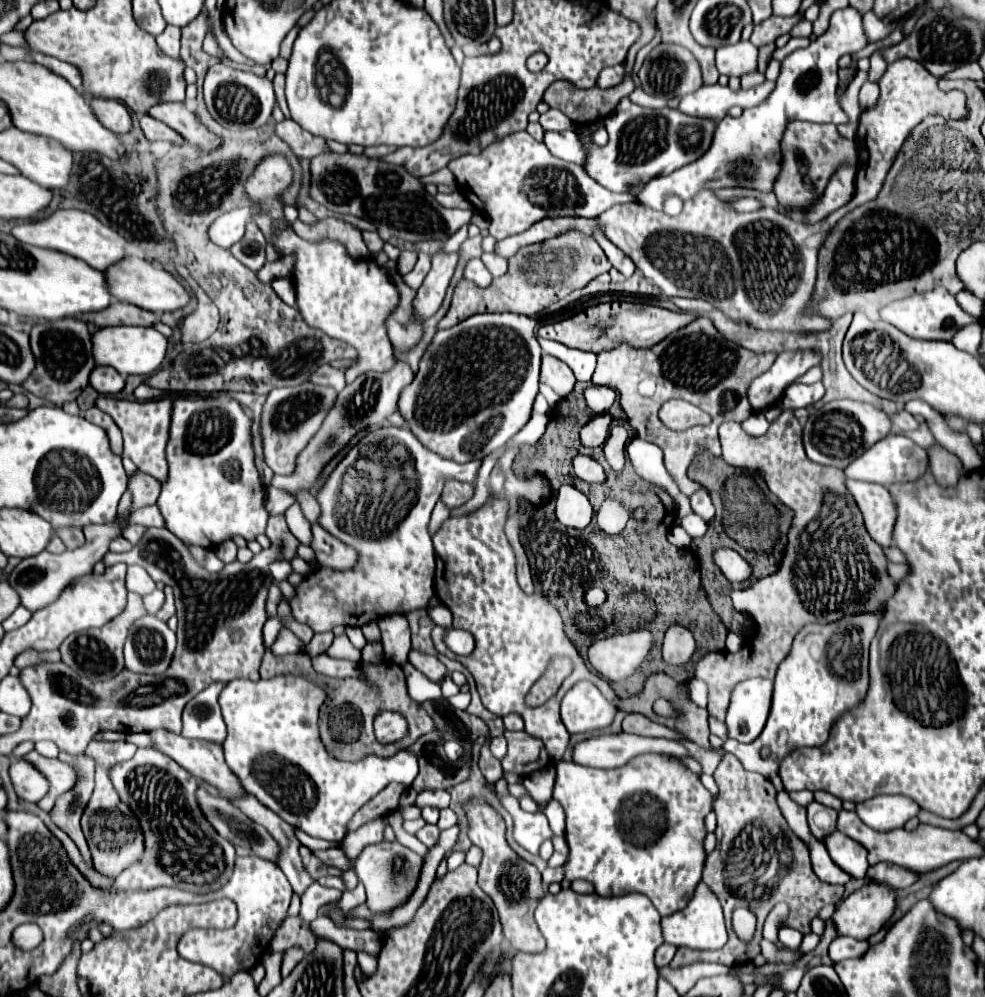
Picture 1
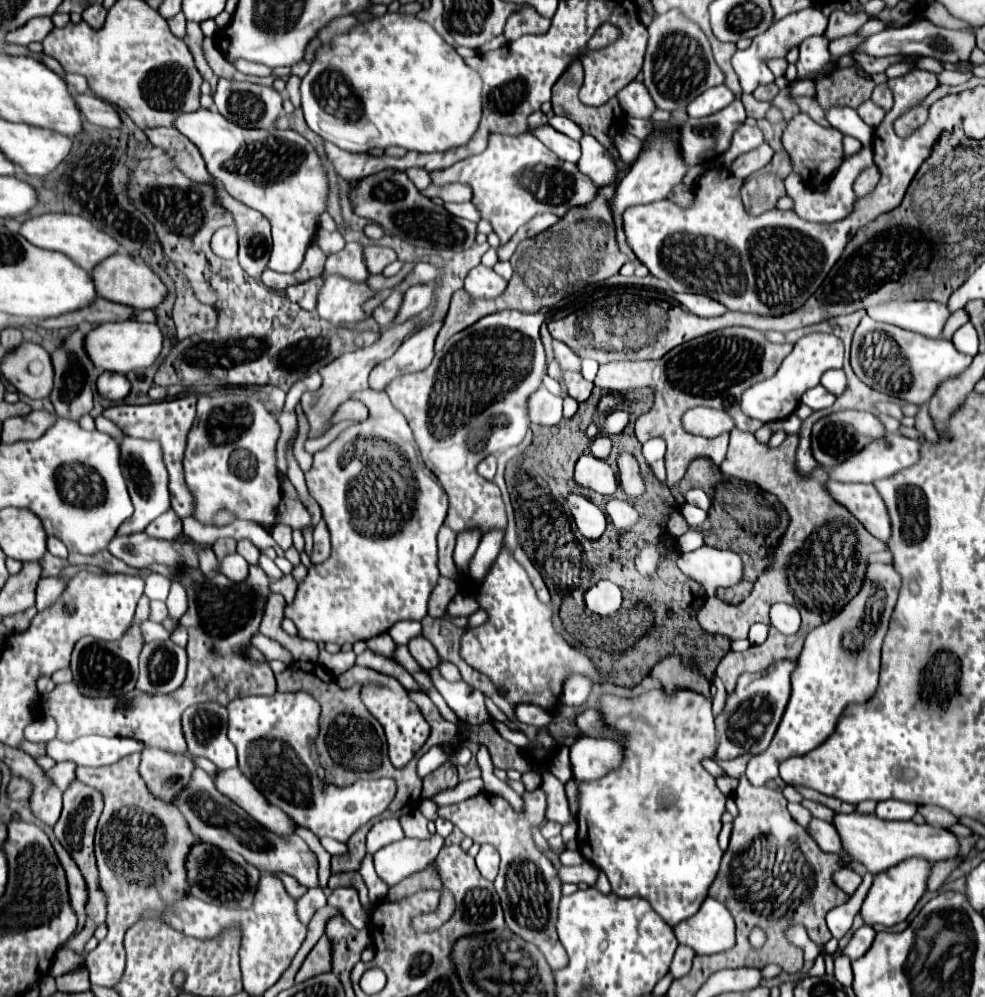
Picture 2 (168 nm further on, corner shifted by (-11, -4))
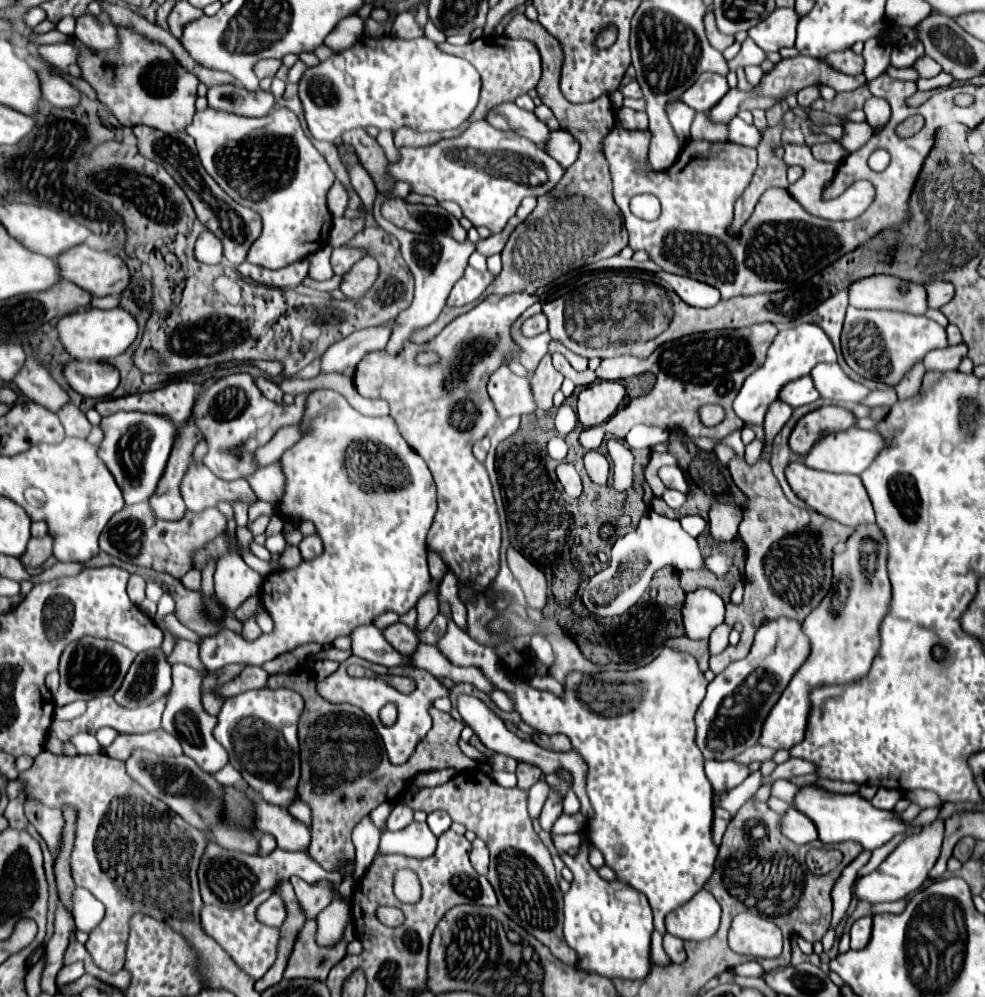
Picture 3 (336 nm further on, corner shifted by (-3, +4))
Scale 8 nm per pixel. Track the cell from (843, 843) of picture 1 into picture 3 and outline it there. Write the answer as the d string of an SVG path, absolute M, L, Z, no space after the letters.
M789 808L781 820L779 820L779 830L785 838L789 838L795 844L807 844L817 840L817 830L815 824L803 816L801 812L797 812L795 808Z

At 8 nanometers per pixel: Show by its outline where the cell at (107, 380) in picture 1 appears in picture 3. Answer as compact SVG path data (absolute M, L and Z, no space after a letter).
M71 360L63 366L67 384L81 396L105 398L119 386L119 372L109 362Z

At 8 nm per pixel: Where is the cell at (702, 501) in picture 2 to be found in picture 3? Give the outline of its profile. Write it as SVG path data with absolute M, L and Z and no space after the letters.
M679 466L659 468L659 478L667 488L675 488L675 490L681 490L681 492L687 492L687 488L689 488L687 480L685 480L685 474Z

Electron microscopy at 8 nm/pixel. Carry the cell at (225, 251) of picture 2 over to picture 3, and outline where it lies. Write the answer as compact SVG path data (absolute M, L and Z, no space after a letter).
M203 230L195 242L195 258L203 264L219 264L223 260L221 242L209 230Z

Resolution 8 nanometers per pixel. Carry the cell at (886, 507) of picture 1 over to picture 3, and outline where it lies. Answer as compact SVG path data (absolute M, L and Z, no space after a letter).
M791 462L785 468L785 478L791 486L791 490L801 498L809 508L815 512L843 524L843 526L859 526L867 522L875 522L873 506L867 496L867 490L863 486L860 478L861 474L831 474L831 472L821 472L807 468L803 462Z

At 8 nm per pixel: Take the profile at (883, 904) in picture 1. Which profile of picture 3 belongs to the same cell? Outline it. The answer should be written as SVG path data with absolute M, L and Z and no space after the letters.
M937 818L935 822L927 824L921 828L919 834L911 834L907 836L883 862L881 866L863 876L857 884L857 896L859 900L871 902L871 904L879 904L879 902L895 902L905 898L907 894L911 894L913 890L917 890L929 876L929 870L933 868L933 864L939 858L941 852L941 842L943 842L943 830L945 830L945 822L941 818Z

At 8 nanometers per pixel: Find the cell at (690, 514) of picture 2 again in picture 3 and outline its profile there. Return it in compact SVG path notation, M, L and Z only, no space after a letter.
M667 488L661 498L663 498L663 500L667 502L667 506L671 506L673 510L679 510L679 508L683 506L683 502L685 502L685 494L683 494L683 492L677 492L677 490L673 490L673 488Z

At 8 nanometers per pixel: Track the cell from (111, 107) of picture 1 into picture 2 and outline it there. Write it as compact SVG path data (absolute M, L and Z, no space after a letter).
M75 94L75 100L91 124L97 124L101 128L121 128L123 126L119 112L109 102L97 96L87 96L87 94Z

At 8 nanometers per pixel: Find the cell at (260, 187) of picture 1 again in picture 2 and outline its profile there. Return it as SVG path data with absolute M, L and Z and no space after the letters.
M205 108L179 114L175 128L199 148L209 174L217 178L235 200L261 212L271 222L273 252L269 268L275 272L295 272L311 244L317 218L325 210L329 188L327 174L313 146L293 130L245 130L219 112Z

